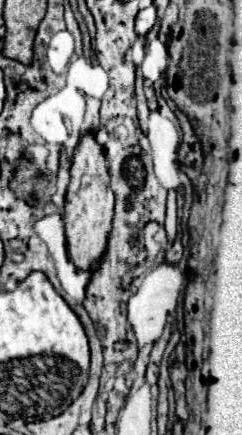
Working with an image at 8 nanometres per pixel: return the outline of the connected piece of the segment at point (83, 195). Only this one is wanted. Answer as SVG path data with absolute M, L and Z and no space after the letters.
M85 134L79 140L73 154L71 182L67 186L65 206L63 206L67 252L75 268L81 272L93 272L95 268L99 268L99 260L103 260L103 252L107 252L107 240L109 240L111 220L113 220L113 202L115 198L109 188L105 152L103 148L99 150L99 144L91 134Z

